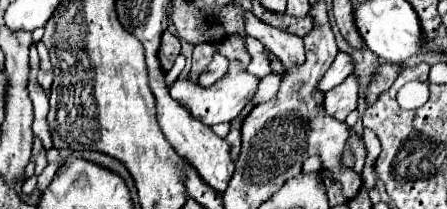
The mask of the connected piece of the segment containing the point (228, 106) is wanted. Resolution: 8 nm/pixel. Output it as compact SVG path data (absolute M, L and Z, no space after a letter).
M238 62L230 64L230 72L228 76L224 76L222 80L218 80L216 84L212 84L210 88L204 88L188 78L178 78L174 82L174 86L170 88L170 96L174 100L178 100L180 104L184 104L188 108L188 112L192 112L192 116L196 116L196 120L214 126L220 122L230 122L234 118L238 118L238 114L242 112L242 108L250 102L250 98L254 96L258 88L258 78L248 74L246 70L240 70Z

